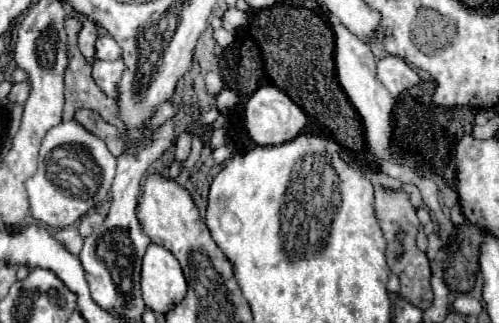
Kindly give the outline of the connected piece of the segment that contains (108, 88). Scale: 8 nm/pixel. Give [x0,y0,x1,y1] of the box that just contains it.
[93,59,125,97]

